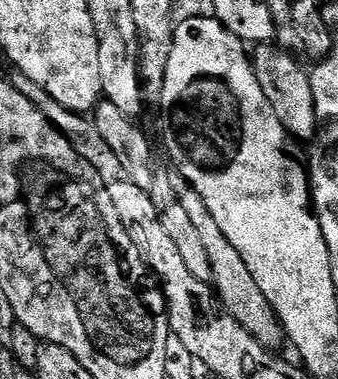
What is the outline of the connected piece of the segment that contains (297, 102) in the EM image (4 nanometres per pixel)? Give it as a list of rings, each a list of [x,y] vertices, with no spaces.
[[[277,44],[255,45],[252,50],[254,75],[264,96],[268,96],[268,104],[272,104],[272,112],[276,112],[276,120],[284,124],[284,128],[291,138],[299,143],[313,139],[318,133],[318,121],[316,120],[316,100],[312,100],[312,84],[309,73],[291,57],[287,49],[282,49]]]

